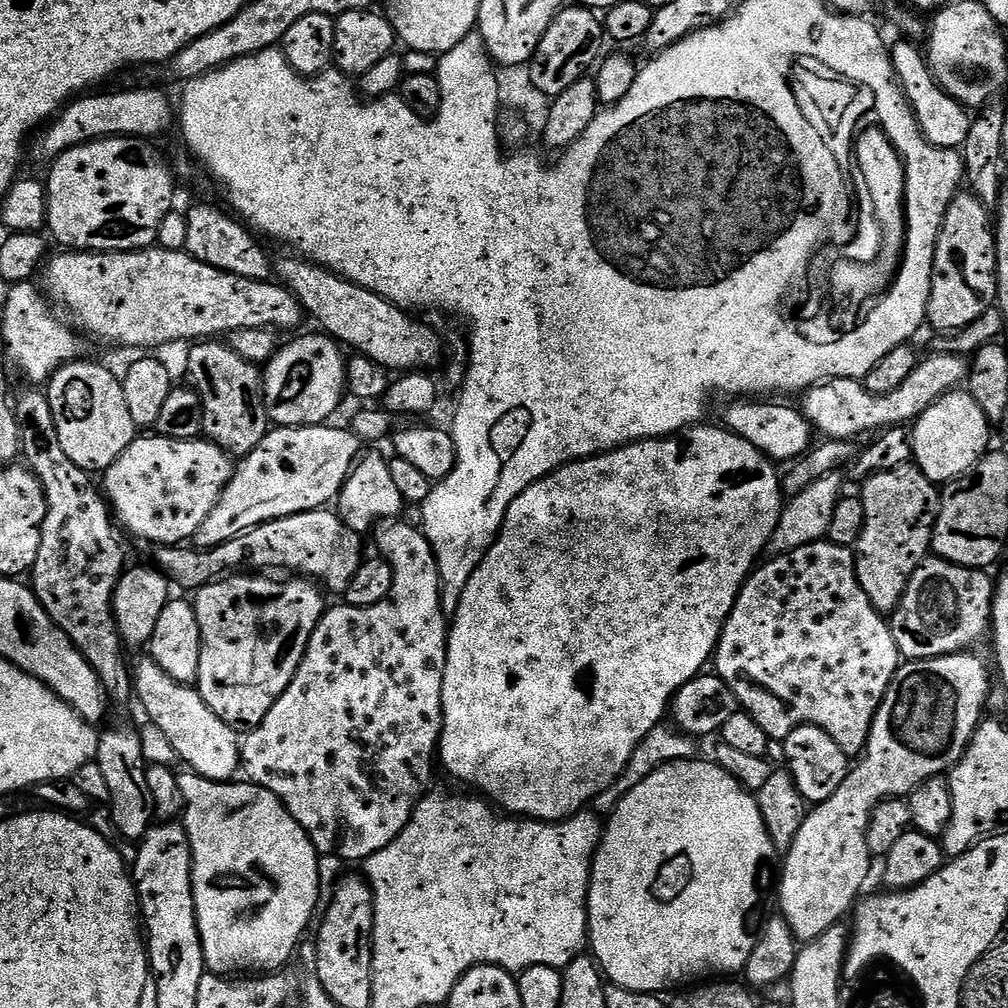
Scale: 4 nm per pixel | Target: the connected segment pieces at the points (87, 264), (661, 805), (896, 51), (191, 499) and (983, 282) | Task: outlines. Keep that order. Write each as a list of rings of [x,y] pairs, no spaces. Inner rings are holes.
[[[153,246],[150,248],[142,248],[139,252],[85,252],[83,250],[64,250],[61,251],[61,256],[53,255],[51,259],[47,261],[43,265],[42,268],[42,276],[44,272],[44,284],[42,283],[43,291],[46,293],[49,301],[53,305],[59,306],[59,304],[64,304],[64,308],[66,311],[72,315],[72,320],[70,319],[70,324],[75,331],[83,334],[85,337],[93,336],[96,340],[105,340],[108,344],[125,344],[128,348],[156,348],[159,344],[172,344],[175,340],[188,340],[187,342],[200,342],[205,338],[220,338],[220,336],[225,332],[225,334],[231,334],[236,332],[240,328],[267,328],[269,330],[281,330],[280,328],[296,328],[300,324],[300,319],[306,316],[306,313],[303,308],[300,306],[300,299],[295,296],[292,292],[289,292],[285,285],[279,282],[269,282],[267,280],[251,280],[250,278],[242,278],[241,276],[235,276],[234,274],[230,274],[229,272],[223,272],[222,270],[218,270],[214,266],[206,266],[206,262],[198,262],[198,258],[194,258],[193,256],[189,256],[187,251],[183,252],[175,252],[174,250],[166,250],[165,248],[161,248],[159,246]]]
[[[700,759],[675,760],[672,764],[662,764],[645,780],[638,782],[638,786],[634,786],[634,790],[630,790],[630,794],[626,794],[626,798],[622,798],[622,802],[618,802],[618,806],[607,817],[596,857],[592,859],[592,884],[588,887],[590,952],[605,977],[626,990],[664,994],[667,988],[679,989],[701,978],[711,977],[708,976],[711,972],[743,973],[756,945],[756,937],[760,935],[761,925],[766,919],[764,911],[771,900],[773,903],[774,893],[778,888],[778,849],[766,830],[766,822],[762,822],[762,810],[755,795],[743,788],[737,780],[730,778],[730,774],[726,774],[726,770],[719,768],[711,759]]]
[[[901,41],[891,45],[889,56],[892,60],[892,68],[895,70],[896,79],[919,123],[920,132],[927,138],[928,142],[939,148],[956,150],[963,147],[972,121],[969,111],[963,105],[957,103],[952,96],[946,95],[941,90],[928,68],[923,51],[921,49],[919,51],[913,45],[915,44],[913,41]]]
[[[144,434],[133,440],[132,445],[103,473],[102,488],[121,529],[124,527],[133,532],[140,540],[149,540],[152,546],[180,546],[191,541],[202,522],[206,522],[222,490],[226,490],[233,471],[233,457],[207,438],[175,440],[159,434]]]
[[[971,190],[957,191],[944,215],[936,239],[927,323],[931,331],[949,332],[970,326],[974,318],[996,304],[994,220]]]

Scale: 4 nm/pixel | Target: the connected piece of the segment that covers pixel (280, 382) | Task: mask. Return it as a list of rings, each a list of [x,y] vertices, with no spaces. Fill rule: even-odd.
[[[327,334],[320,336],[300,336],[289,344],[281,343],[276,352],[262,368],[264,381],[264,405],[269,421],[282,428],[301,428],[307,424],[326,424],[346,400],[348,365],[345,353],[340,353],[341,345]]]

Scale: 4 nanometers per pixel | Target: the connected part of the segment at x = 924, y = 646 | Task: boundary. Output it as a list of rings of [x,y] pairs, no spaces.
[[[939,558],[925,559],[920,569],[910,578],[902,602],[891,613],[892,633],[901,657],[905,661],[929,660],[935,656],[949,656],[973,647],[975,640],[989,635],[992,622],[992,589],[993,577],[979,568],[964,568],[960,564],[951,564]]]

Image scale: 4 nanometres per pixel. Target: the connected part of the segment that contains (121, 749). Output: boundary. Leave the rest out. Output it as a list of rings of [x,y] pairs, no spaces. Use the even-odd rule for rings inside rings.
[[[112,728],[109,732],[101,731],[99,737],[94,763],[102,766],[102,775],[110,789],[107,803],[112,807],[112,824],[118,835],[139,842],[154,824],[150,786],[146,786],[150,764],[144,761],[144,744],[132,728]]]

